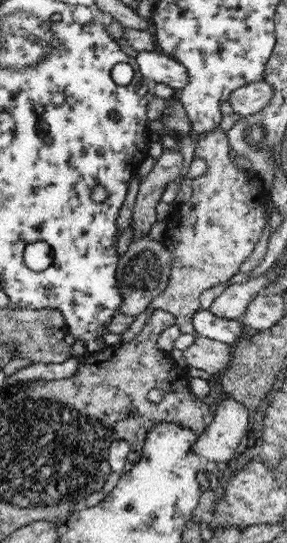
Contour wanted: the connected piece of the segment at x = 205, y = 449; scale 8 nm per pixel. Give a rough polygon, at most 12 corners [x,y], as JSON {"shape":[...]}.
{"shape":[[232,397],[190,449],[203,460],[228,462],[248,430],[250,414]]}

